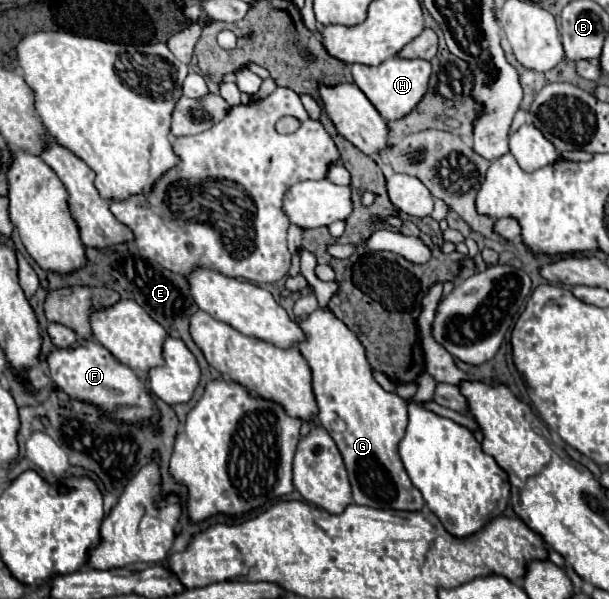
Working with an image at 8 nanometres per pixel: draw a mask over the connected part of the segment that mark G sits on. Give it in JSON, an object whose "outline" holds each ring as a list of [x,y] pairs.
{"outline":[[[318,307],[296,323],[304,331],[298,351],[308,361],[312,371],[318,421],[322,427],[326,427],[342,453],[354,503],[376,509],[420,511],[424,507],[424,499],[422,493],[410,483],[410,477],[400,461],[398,441],[402,439],[408,423],[408,405],[430,403],[434,399],[436,381],[430,379],[430,375],[420,377],[414,399],[406,401],[378,385],[362,341],[328,307]]]}

